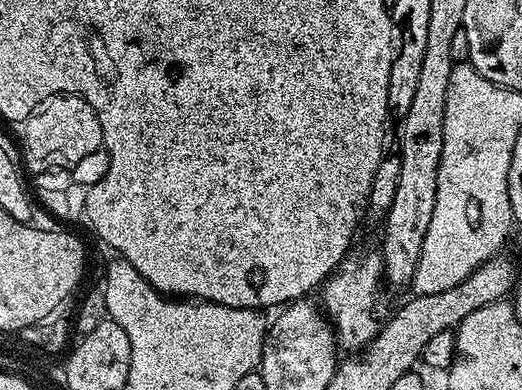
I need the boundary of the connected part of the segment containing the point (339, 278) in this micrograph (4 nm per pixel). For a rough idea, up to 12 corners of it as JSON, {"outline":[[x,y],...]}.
{"outline":[[350,251],[320,289],[337,343],[353,354],[380,331],[385,267]]}

